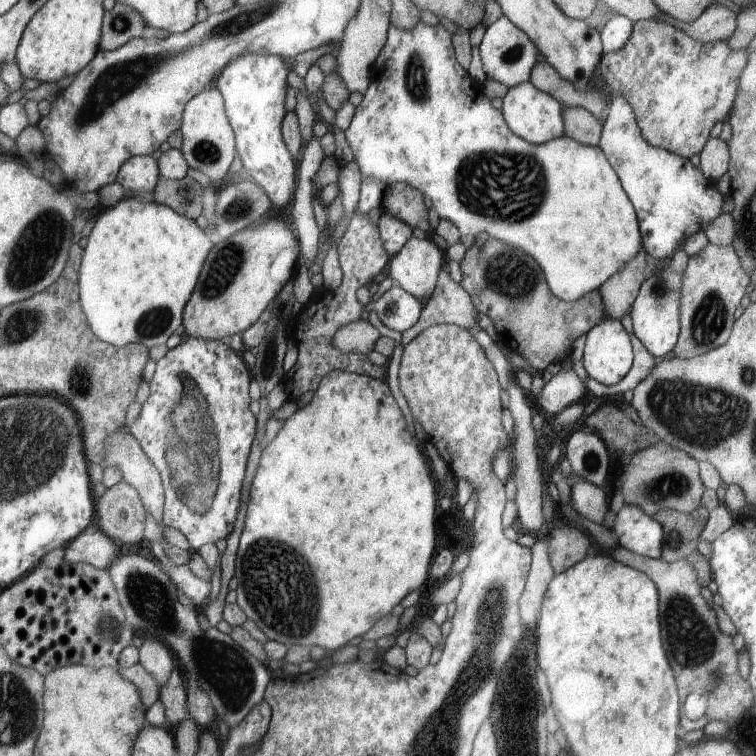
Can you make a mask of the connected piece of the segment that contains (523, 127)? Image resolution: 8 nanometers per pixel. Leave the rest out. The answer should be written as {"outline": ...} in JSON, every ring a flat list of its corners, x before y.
{"outline":[[530,81,509,88,502,102,502,112,510,130,528,142,541,145,565,134,563,104,546,91,538,90]]}

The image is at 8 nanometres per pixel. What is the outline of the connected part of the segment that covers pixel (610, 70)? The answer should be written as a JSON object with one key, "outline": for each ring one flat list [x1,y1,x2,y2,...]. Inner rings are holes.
{"outline":[[655,19,636,21,633,27,629,41,621,49,606,53,602,57,600,72,609,91,616,90,630,102,646,142,682,155,682,158,688,160,708,144,710,128,718,120,727,120,728,112,733,110,741,74,748,65,749,51,734,50,727,40,700,42,672,24]]}

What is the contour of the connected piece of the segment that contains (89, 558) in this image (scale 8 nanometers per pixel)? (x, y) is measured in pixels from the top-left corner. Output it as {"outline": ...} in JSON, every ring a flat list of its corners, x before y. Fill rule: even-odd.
{"outline":[[92,532,92,534,79,534,65,548,64,561,71,563,86,563,99,569,108,570,114,561,117,561,118,546,115,540,110,540,105,532]]}

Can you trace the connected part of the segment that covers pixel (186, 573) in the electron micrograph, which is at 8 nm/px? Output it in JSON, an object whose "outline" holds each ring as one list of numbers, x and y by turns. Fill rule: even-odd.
{"outline":[[152,541,151,551,156,560,162,563,163,570,170,574,170,578,182,589,182,592,193,600,196,608,202,609,209,603,210,582,198,578,188,565,178,566,169,561,165,555,162,543]]}

